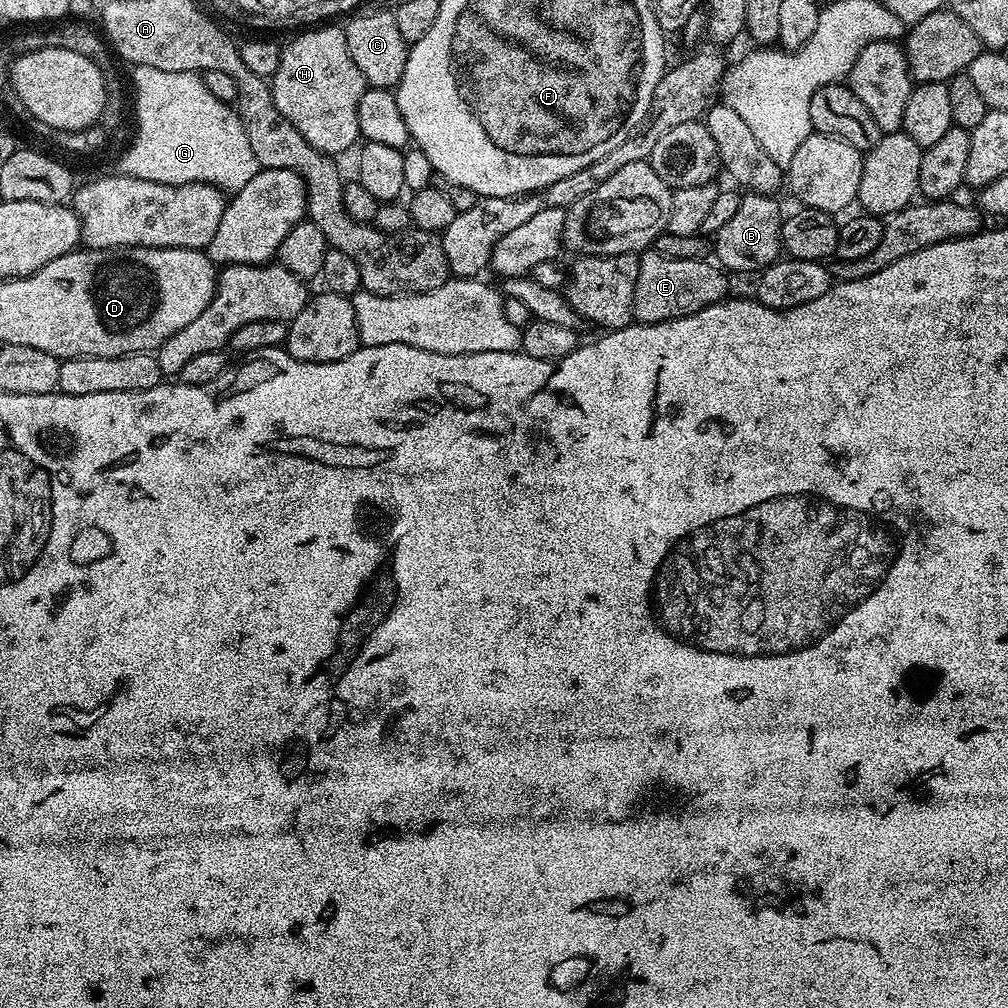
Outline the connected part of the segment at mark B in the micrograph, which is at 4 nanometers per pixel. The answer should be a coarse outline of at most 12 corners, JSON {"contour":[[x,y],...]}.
{"contour":[[741,195],[714,234],[729,273],[759,274],[781,259],[775,195]]}

